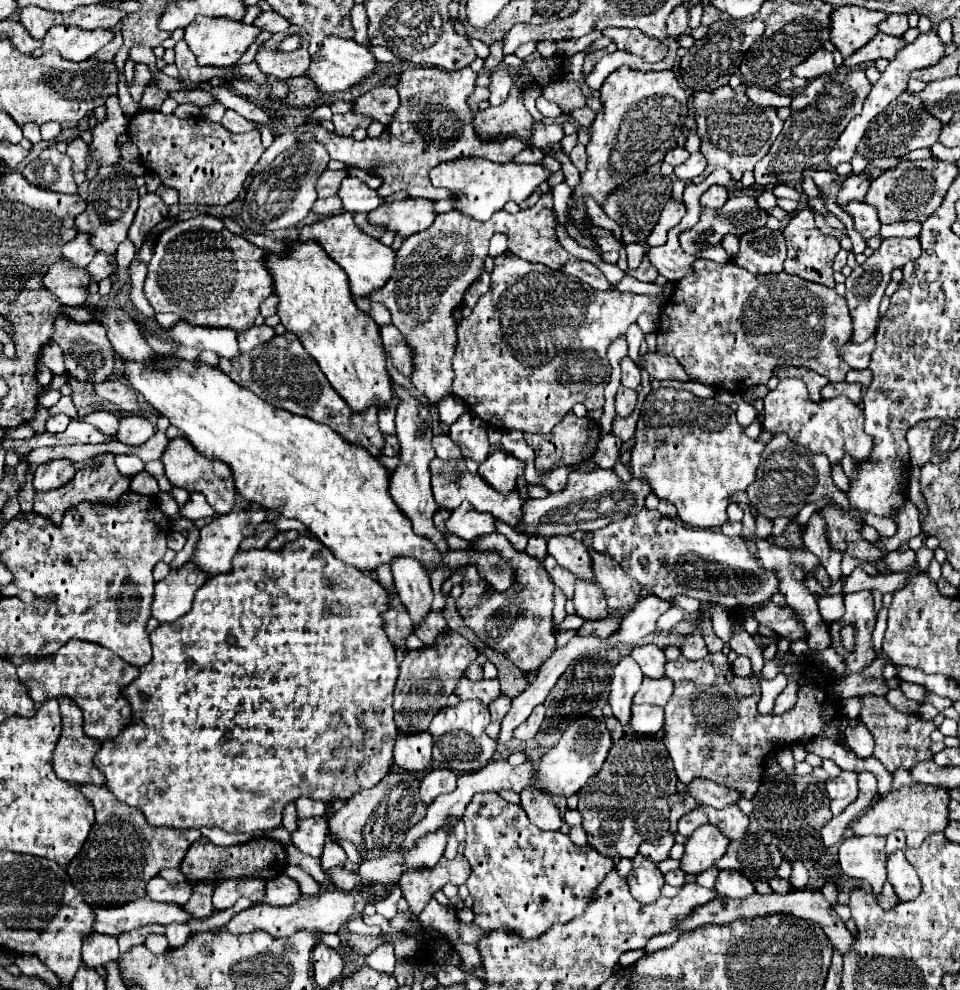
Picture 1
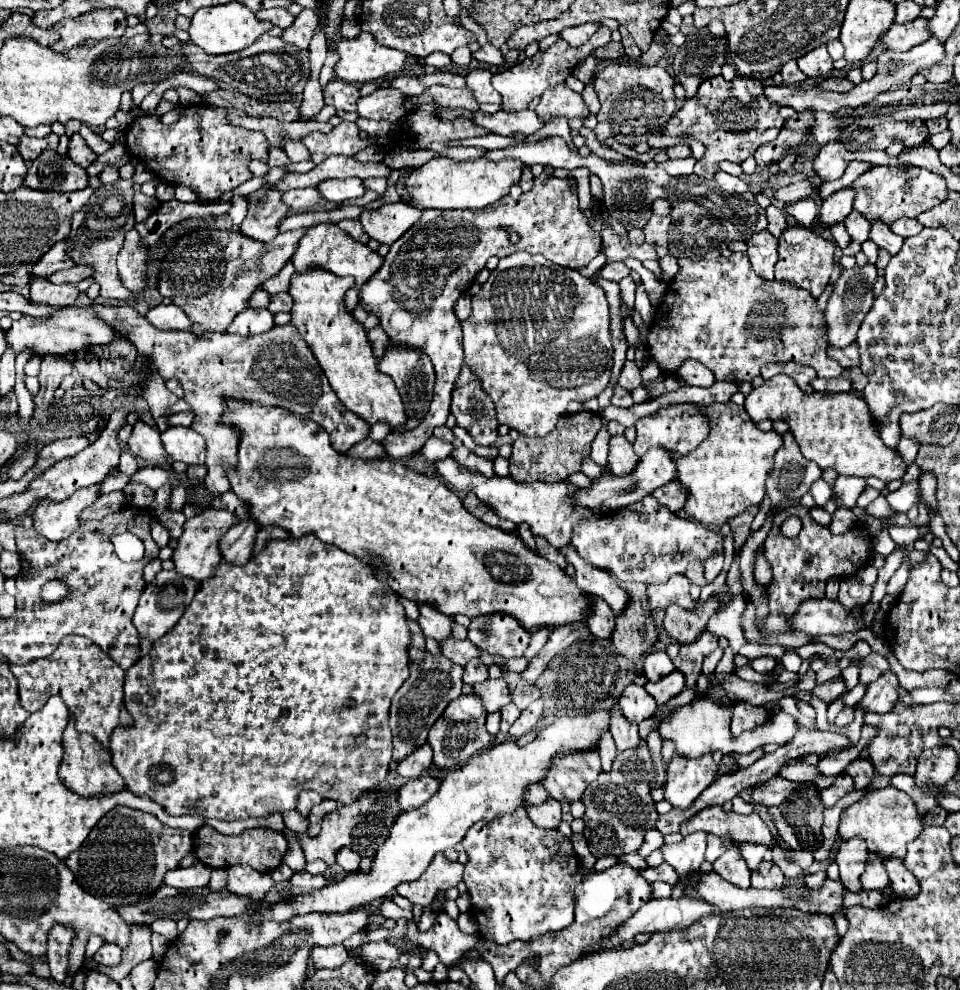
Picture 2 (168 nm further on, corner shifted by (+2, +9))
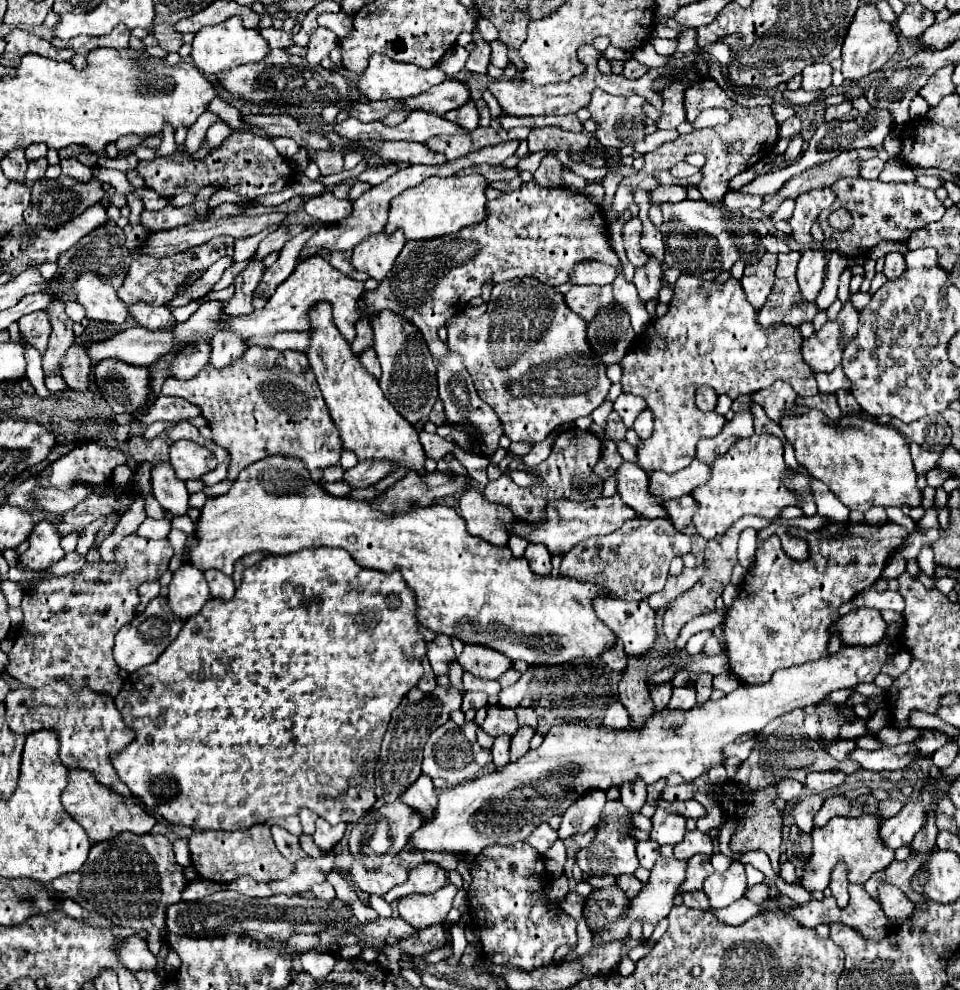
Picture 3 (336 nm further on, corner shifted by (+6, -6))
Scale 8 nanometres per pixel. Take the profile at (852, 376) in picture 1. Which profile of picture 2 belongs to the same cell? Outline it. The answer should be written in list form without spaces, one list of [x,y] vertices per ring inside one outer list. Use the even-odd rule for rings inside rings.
[[[845,368],[843,370],[843,376],[853,382],[853,392],[861,392],[865,388],[865,384],[867,384],[865,374],[859,368]]]

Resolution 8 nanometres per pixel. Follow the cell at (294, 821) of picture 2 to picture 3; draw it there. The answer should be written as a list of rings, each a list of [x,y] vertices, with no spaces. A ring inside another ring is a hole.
[[[301,835],[301,837],[299,837],[299,843],[301,843],[301,847],[303,847],[303,851],[305,851],[307,855],[311,855],[311,857],[321,857],[321,855],[323,855],[323,853],[319,851],[319,847],[315,845],[313,837],[309,837],[309,835]]]

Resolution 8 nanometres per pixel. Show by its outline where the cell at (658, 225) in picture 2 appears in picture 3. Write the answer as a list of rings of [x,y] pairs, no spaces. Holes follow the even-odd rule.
[[[649,259],[649,265],[647,267],[641,267],[641,269],[635,269],[635,277],[633,277],[633,283],[637,287],[637,293],[639,293],[639,299],[643,305],[647,305],[649,301],[659,301],[659,289],[661,289],[661,267],[657,263],[657,259]]]

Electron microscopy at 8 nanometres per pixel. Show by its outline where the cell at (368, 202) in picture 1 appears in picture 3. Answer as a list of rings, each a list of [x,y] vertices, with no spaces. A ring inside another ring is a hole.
[[[331,191],[311,197],[305,203],[305,213],[315,221],[315,223],[325,223],[333,225],[339,223],[341,219],[351,215],[351,203],[347,199],[337,199]]]

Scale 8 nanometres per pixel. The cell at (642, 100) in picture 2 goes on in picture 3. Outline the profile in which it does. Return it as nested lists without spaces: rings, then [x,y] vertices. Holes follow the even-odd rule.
[[[601,89],[593,91],[589,103],[591,119],[597,123],[595,137],[605,147],[621,149],[627,143],[637,143],[643,139],[643,103],[639,95],[631,97],[613,97]]]

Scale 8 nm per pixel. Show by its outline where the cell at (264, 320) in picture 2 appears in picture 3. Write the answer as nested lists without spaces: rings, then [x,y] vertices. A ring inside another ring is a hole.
[[[217,333],[211,343],[209,363],[213,367],[227,367],[245,353],[245,341],[233,333]]]

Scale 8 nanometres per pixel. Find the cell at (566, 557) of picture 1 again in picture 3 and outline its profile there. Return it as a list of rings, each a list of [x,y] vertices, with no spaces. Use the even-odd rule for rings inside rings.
[[[595,599],[595,613],[599,619],[615,631],[629,657],[647,657],[657,643],[655,611],[647,601],[625,599]]]

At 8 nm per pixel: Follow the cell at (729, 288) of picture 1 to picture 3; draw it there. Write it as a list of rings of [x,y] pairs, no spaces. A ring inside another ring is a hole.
[[[683,273],[673,291],[673,299],[669,303],[669,313],[653,319],[649,327],[637,337],[633,349],[623,357],[623,377],[621,387],[623,393],[641,395],[647,401],[647,407],[653,411],[655,429],[653,435],[643,441],[637,447],[639,467],[645,471],[665,471],[665,473],[677,473],[685,469],[695,459],[695,445],[703,437],[715,437],[723,425],[725,419],[715,413],[703,413],[695,405],[695,391],[701,385],[709,385],[715,389],[717,395],[729,395],[737,399],[745,393],[761,391],[763,387],[771,387],[777,379],[789,383],[797,395],[809,397],[817,395],[817,383],[811,367],[801,357],[801,333],[795,327],[789,325],[775,325],[769,329],[759,327],[757,323],[757,311],[749,305],[745,299],[743,287],[737,279],[729,279],[725,283],[715,281],[703,281],[693,275]]]

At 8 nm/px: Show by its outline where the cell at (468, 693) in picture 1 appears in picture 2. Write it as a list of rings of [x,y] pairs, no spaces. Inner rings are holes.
[[[487,678],[485,682],[475,684],[473,692],[477,696],[481,696],[481,702],[485,704],[487,712],[497,712],[511,702],[511,694],[509,694],[507,682],[503,678],[497,678],[497,680]]]

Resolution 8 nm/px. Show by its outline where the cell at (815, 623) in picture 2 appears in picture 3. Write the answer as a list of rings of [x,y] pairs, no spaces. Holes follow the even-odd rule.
[[[857,609],[839,617],[831,627],[833,633],[841,633],[843,645],[877,645],[887,635],[887,623],[879,609]]]

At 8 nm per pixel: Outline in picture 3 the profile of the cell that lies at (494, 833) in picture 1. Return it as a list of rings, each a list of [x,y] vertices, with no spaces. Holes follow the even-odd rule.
[[[527,841],[509,847],[487,847],[473,861],[477,869],[471,873],[473,881],[467,891],[469,913],[481,931],[481,947],[487,959],[529,971],[551,965],[559,945],[577,943],[575,919],[559,913],[559,905],[547,903],[545,887],[551,883],[551,877],[545,873],[543,857]],[[553,917],[559,919],[557,925]]]

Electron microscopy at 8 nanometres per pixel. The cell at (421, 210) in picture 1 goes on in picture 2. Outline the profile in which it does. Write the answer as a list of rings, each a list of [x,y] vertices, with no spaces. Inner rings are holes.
[[[395,202],[383,204],[377,210],[365,208],[359,220],[371,238],[379,240],[381,244],[393,244],[421,218],[421,214],[423,210],[417,212],[417,208],[411,204]]]

